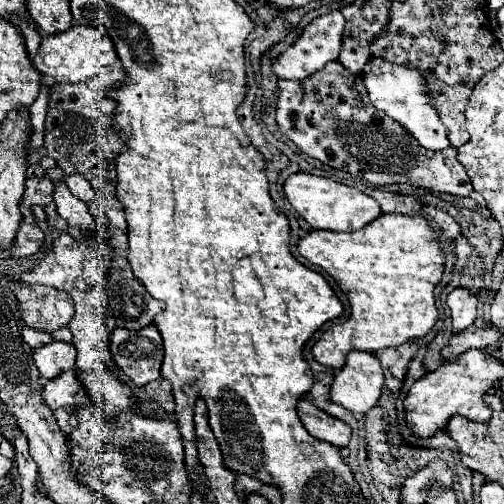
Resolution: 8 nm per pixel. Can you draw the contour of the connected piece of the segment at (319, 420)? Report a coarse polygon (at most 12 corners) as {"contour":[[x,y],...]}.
{"contour":[[301,399],[297,413],[321,441],[347,447],[351,427]]}

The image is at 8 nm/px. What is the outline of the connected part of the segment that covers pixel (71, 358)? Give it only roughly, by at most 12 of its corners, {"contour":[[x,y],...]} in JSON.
{"contour":[[53,341],[33,353],[45,381],[75,369],[75,347]]}

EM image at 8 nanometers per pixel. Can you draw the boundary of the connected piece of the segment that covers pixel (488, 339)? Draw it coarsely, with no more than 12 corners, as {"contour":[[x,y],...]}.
{"contour":[[497,329],[455,333],[441,351],[455,359],[467,349],[487,349],[501,333]]}

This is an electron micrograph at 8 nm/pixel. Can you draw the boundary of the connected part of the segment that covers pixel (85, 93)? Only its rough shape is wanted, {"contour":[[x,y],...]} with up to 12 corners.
{"contour":[[121,65],[81,83],[53,83],[45,149],[67,175],[83,175],[103,209],[115,199],[107,87]]}

